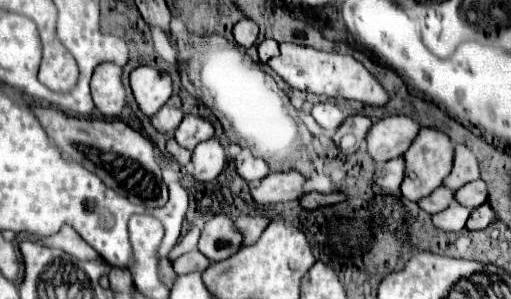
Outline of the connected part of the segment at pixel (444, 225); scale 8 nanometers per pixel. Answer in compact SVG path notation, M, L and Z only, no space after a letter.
M452 203L444 211L434 213L432 223L434 223L434 227L438 227L442 231L462 231L464 223L468 221L468 215L470 215L468 207L460 207L460 203Z

